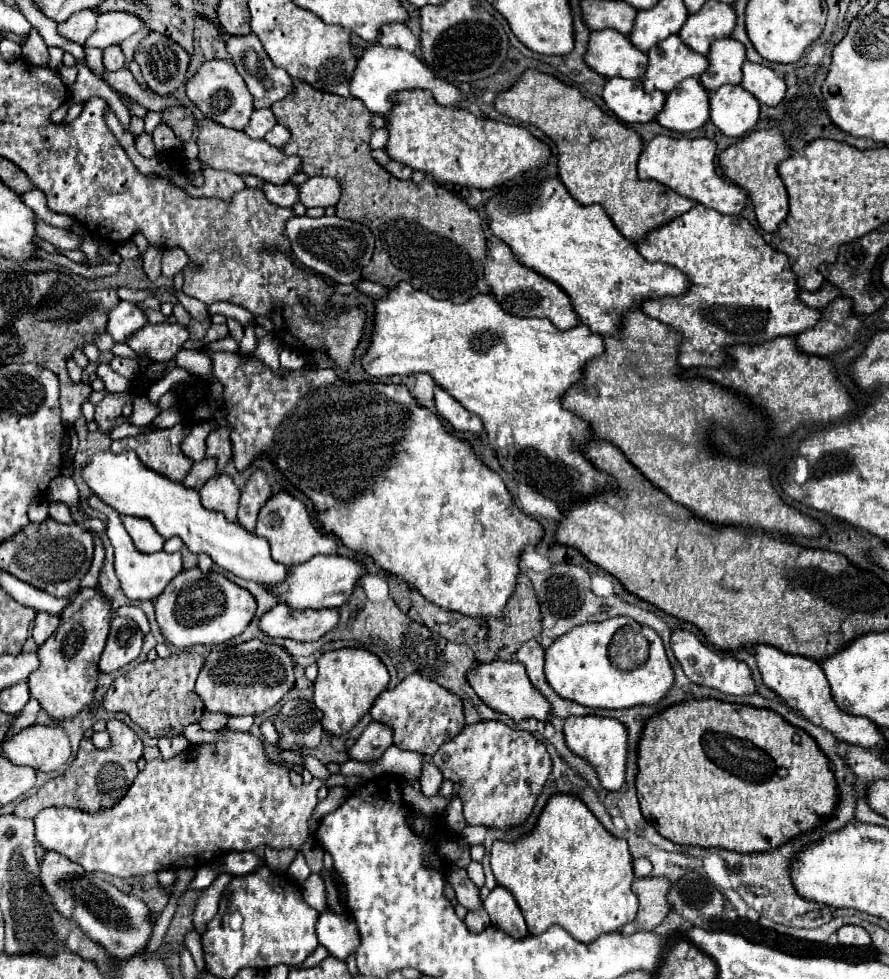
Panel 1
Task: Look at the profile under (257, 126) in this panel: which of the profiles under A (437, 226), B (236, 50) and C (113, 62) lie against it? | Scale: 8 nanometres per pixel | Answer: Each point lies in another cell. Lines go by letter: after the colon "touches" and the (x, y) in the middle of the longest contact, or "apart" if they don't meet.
A: touches (273, 114)
B: touches (262, 108)
C: apart

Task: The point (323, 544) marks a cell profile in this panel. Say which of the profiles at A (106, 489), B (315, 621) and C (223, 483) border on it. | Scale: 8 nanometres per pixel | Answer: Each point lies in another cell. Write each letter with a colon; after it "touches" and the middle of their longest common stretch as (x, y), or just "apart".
A: touches (270, 549)
B: apart
C: apart

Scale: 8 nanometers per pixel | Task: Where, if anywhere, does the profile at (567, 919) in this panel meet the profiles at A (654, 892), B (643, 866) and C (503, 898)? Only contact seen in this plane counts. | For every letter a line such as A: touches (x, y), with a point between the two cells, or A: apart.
A: touches (638, 904)
B: touches (632, 868)
C: touches (517, 905)

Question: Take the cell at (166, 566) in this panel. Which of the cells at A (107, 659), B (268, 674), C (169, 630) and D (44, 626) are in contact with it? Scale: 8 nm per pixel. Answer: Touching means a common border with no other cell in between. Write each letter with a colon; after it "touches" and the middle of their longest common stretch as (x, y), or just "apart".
A: apart
B: apart
C: touches (168, 583)
D: apart

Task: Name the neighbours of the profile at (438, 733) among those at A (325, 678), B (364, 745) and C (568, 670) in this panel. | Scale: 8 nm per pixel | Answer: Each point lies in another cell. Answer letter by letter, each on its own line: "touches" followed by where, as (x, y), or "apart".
A: touches (377, 697)
B: touches (388, 726)
C: apart

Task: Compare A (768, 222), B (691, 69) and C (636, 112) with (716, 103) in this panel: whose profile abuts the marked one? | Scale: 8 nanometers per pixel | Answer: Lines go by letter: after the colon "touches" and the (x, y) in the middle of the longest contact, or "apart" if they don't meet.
A: touches (744, 135)
B: apart
C: apart

